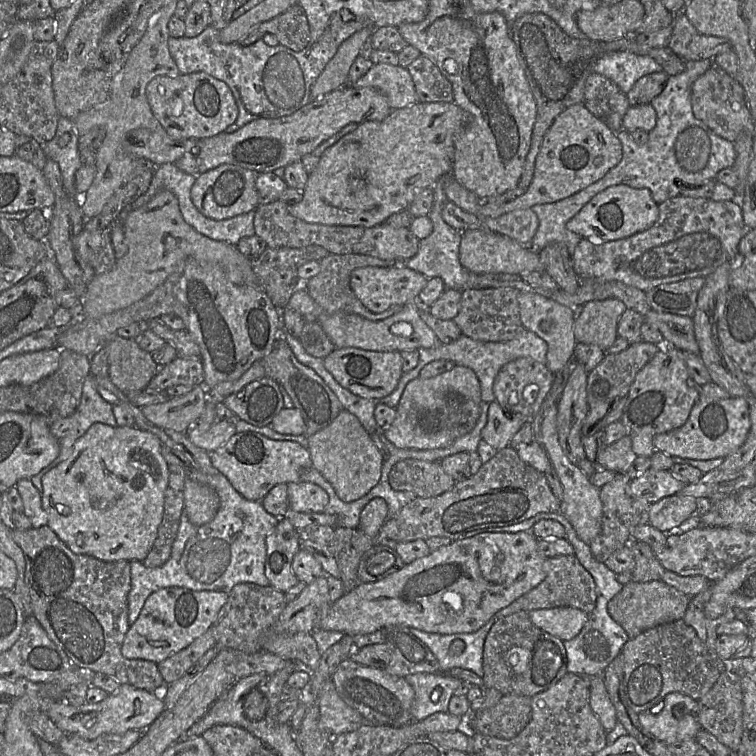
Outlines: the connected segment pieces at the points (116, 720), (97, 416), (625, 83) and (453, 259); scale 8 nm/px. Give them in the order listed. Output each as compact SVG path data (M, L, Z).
M121 685L119 689L109 694L97 703L84 703L80 706L67 704L64 700L54 702L47 710L49 719L65 734L73 734L84 739L95 739L101 734L119 734L127 730L145 730L164 711L165 705L159 692L147 691L131 685Z
M90 374L84 381L80 404L75 412L50 425L50 432L59 443L60 453L53 462L30 478L40 494L42 477L71 455L74 443L95 423L103 423L111 427L118 426L113 414L113 405L99 394L95 377Z
M625 51L601 56L594 71L613 81L623 93L628 94L640 78L661 72L663 67L650 56Z
M437 182L433 186L433 189L434 203L428 213L428 217L433 224L433 231L428 237L420 240L418 252L412 258L401 261L399 264L423 274L428 279L440 277L443 279L446 288L459 291L501 287L508 281L521 279L518 274L476 274L461 265L459 260L459 247L462 232L464 231L459 231L451 227L442 217L442 210L448 201L442 183Z

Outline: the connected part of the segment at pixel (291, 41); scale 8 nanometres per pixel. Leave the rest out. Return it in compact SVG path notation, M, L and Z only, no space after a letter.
M297 3L277 17L259 24L238 43L250 46L266 34L274 35L282 46L292 51L304 50L310 41L310 28L302 6Z

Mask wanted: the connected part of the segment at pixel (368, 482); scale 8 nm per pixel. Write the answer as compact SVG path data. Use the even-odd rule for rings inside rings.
M347 410L325 428L308 437L312 466L333 486L337 496L351 502L365 496L381 478L383 455L358 418Z

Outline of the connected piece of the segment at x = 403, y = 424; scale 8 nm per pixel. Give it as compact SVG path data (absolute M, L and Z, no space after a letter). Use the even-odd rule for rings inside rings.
M455 365L451 370L438 376L422 379L417 377L411 380L405 387L400 401L396 407L396 417L393 423L384 430L386 439L396 447L402 449L436 449L450 446L455 440L469 433L476 425L480 417L481 386L475 372L466 366ZM457 393L475 403L466 422L440 430L428 430L421 423L421 416L436 412L446 405L450 394Z

